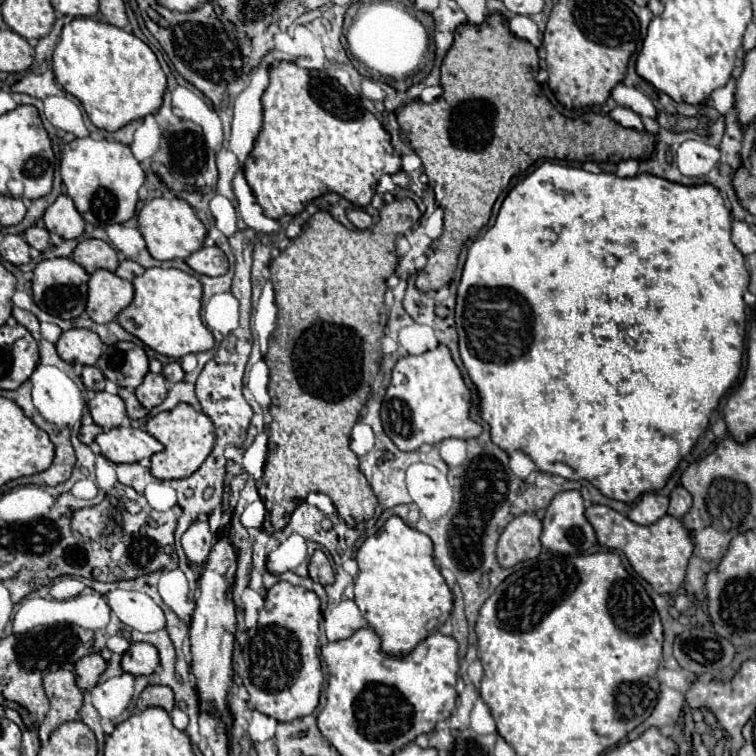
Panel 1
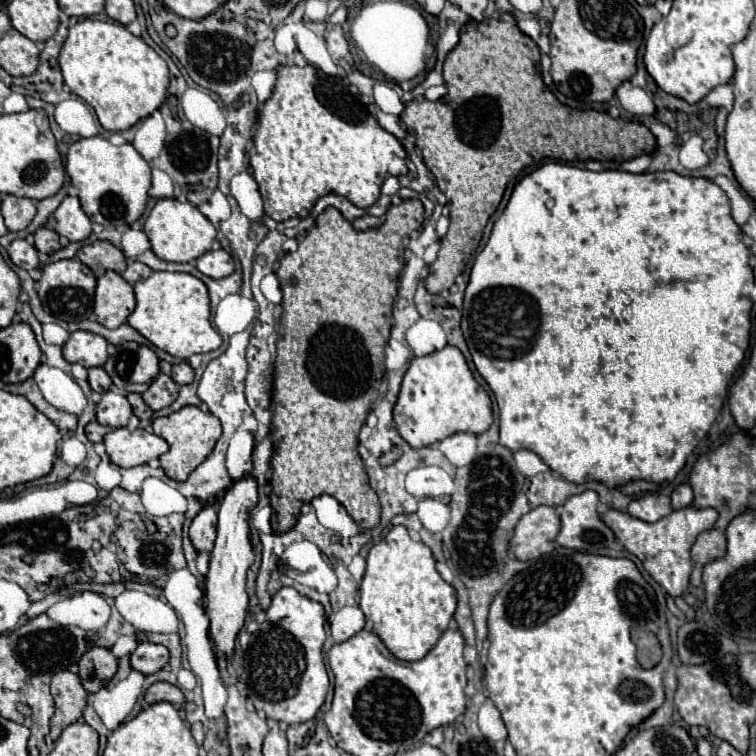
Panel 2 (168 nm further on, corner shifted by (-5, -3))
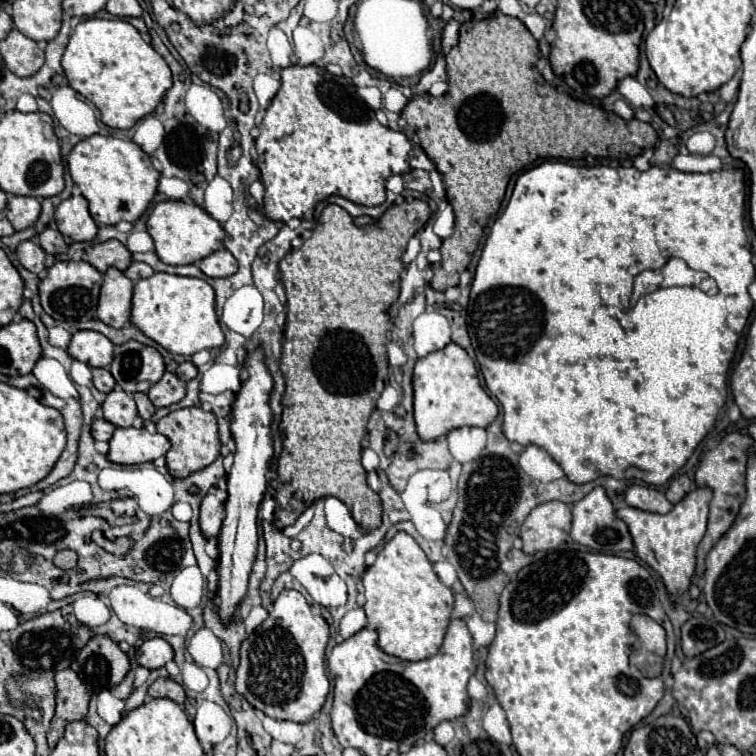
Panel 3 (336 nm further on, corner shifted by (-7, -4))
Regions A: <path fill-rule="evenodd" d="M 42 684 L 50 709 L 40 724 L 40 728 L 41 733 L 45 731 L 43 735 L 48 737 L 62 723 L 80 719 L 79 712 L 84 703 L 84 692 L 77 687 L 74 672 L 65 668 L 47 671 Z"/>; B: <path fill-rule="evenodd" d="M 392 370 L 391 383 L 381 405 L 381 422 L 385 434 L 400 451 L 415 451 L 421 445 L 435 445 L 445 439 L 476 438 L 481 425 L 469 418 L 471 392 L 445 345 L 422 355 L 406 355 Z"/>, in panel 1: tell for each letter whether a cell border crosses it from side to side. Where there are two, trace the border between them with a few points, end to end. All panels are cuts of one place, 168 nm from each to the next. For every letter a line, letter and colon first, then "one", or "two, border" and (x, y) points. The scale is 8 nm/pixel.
A: one
B: one

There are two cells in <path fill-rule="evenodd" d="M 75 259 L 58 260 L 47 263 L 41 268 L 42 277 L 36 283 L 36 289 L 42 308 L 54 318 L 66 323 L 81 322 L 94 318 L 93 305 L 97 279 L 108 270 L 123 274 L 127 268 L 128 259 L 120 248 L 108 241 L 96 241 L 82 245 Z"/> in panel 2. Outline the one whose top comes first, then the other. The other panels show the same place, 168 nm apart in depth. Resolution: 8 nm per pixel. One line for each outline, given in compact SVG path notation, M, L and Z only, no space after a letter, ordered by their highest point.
M96 241L82 245L82 249L75 255L80 262L92 270L96 279L108 270L123 274L127 268L128 259L120 248L108 241Z
M75 258L49 262L40 268L42 277L36 283L36 289L40 302L42 302L42 308L48 314L66 323L94 318L93 305L97 279L86 264Z

